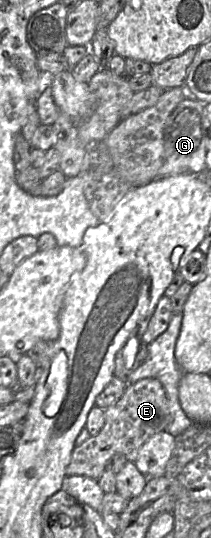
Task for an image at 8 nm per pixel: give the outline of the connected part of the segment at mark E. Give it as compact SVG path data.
M154 378L138 380L129 384L122 397L104 410L104 416L105 423L100 432L74 447L66 475L84 475L97 480L106 463L118 453L124 455L127 461L134 462L140 446L154 434L165 430L170 422L165 389Z

